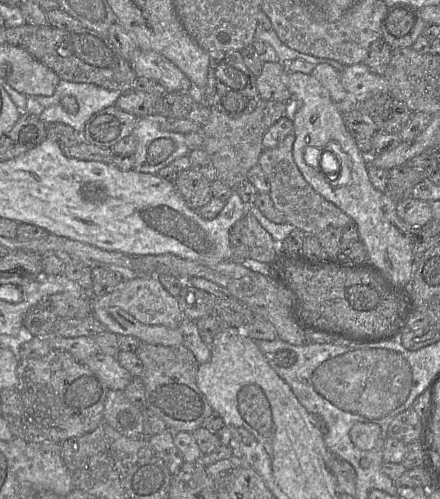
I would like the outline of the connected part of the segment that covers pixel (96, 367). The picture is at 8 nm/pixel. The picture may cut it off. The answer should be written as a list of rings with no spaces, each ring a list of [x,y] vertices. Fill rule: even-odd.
[[[98,353],[83,362],[112,390],[124,390],[133,376],[121,366],[115,356]]]

